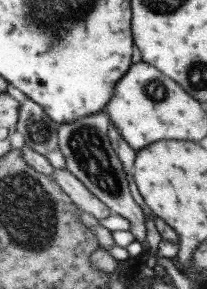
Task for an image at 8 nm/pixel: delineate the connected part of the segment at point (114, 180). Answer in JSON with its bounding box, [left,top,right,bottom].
[57,111,145,242]

